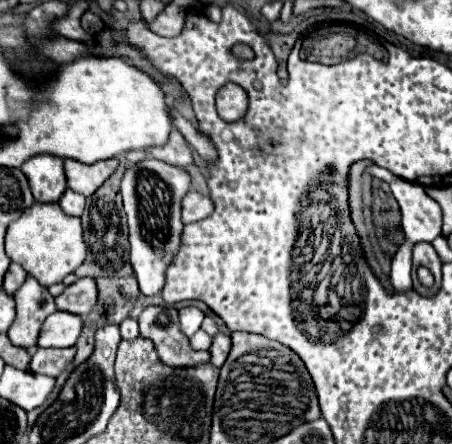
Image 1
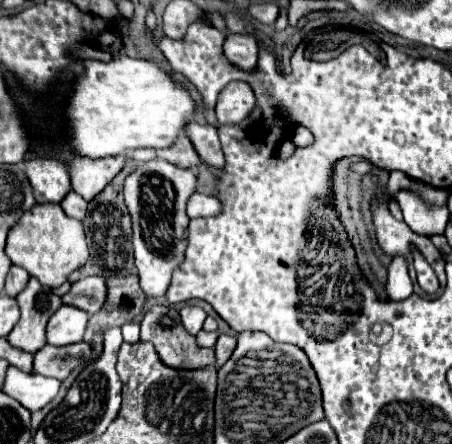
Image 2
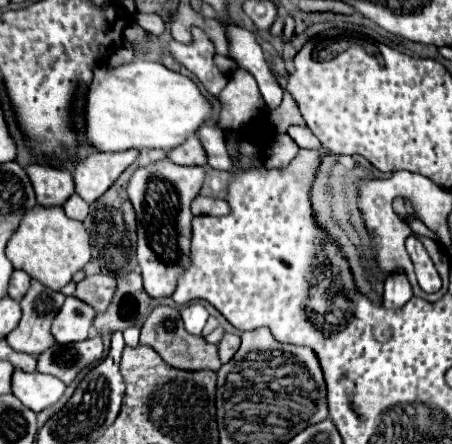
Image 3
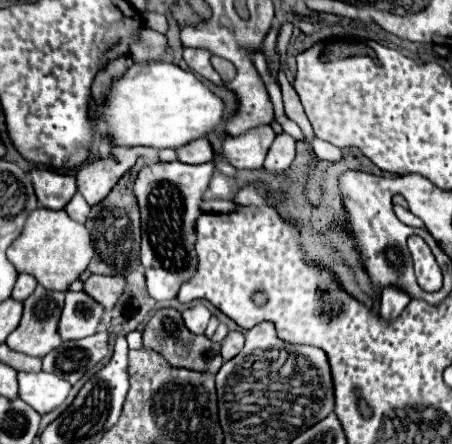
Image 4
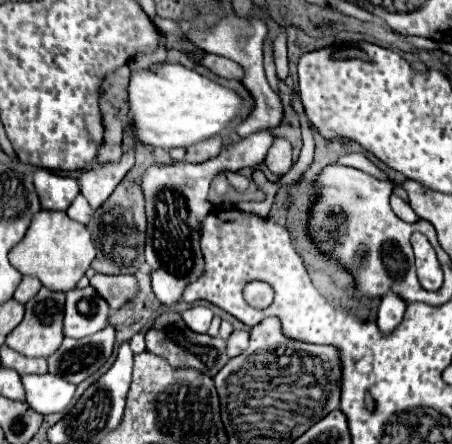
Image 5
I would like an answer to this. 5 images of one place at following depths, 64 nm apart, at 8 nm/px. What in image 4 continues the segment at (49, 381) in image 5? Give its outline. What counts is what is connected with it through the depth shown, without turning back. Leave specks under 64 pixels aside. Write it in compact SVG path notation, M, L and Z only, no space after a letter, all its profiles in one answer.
M36 372L36 374L18 374L20 398L30 404L38 414L48 414L56 410L70 394L72 384L62 380L56 374Z

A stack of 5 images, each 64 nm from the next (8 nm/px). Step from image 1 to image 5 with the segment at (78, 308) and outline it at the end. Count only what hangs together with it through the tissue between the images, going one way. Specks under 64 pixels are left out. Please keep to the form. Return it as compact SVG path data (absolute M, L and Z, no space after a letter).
M96 274L90 278L90 286L94 286L100 292L100 296L104 296L108 300L112 310L118 310L122 304L126 304L140 292L138 280L132 274L126 274L126 276Z

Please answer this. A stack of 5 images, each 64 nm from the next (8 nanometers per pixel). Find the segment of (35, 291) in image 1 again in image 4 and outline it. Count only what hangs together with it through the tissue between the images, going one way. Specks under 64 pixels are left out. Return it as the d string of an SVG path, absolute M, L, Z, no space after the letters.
M38 286L36 292L32 292L32 296L24 302L24 316L20 326L8 336L6 344L22 354L28 356L46 356L48 352L52 352L52 348L60 346L60 334L58 334L58 322L60 322L60 314L62 314L62 306L64 306L64 292L52 292L46 290L44 286Z

